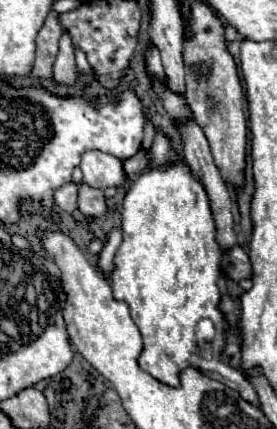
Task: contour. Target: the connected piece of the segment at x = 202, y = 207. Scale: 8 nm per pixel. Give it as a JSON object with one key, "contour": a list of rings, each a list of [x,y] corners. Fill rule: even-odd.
{"contour":[[[163,131],[155,133],[151,165],[153,167],[129,187],[123,199],[123,243],[115,253],[115,269],[111,273],[113,295],[131,305],[131,317],[143,335],[141,369],[157,381],[177,387],[177,371],[181,371],[181,367],[197,367],[205,371],[205,375],[239,391],[251,405],[261,407],[259,395],[245,375],[217,359],[227,321],[219,309],[223,251],[215,241],[217,231],[213,231],[209,197]],[[205,317],[215,323],[217,333],[211,343],[201,345],[195,329]]]}

